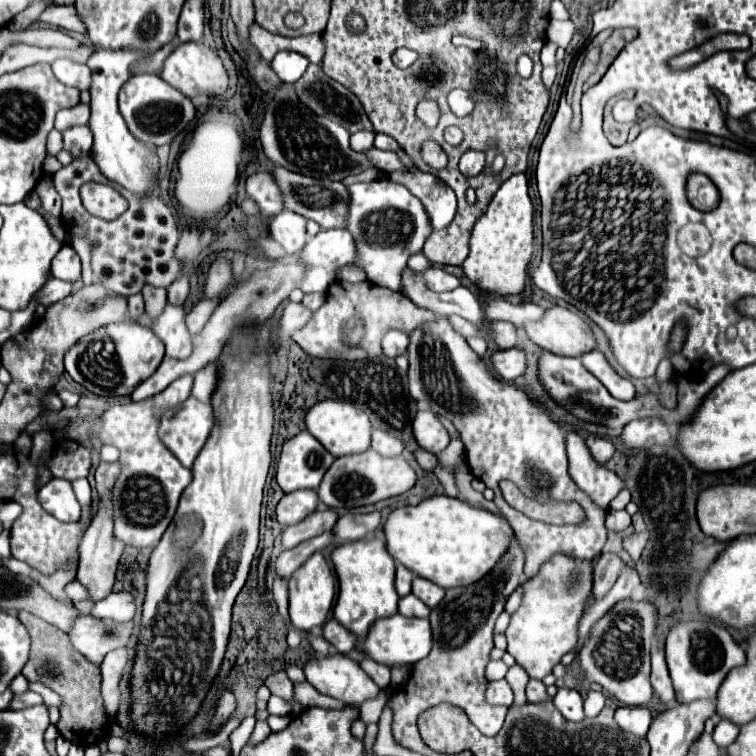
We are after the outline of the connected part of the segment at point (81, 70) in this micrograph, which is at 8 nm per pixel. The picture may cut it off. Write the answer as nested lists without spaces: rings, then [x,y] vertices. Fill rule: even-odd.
[[[66,57],[56,59],[52,63],[52,73],[58,81],[62,81],[68,87],[76,87],[80,91],[90,87],[90,69],[72,59],[66,59]]]

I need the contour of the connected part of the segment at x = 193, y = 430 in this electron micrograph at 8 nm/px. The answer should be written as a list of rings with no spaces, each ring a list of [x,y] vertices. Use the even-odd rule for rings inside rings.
[[[188,397],[172,417],[162,419],[160,439],[178,457],[178,461],[190,469],[214,425],[216,417],[212,405]]]

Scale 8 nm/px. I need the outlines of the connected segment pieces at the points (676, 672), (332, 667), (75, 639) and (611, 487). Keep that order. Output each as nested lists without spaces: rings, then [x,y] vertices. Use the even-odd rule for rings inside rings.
[[[686,621],[670,629],[666,639],[666,663],[676,691],[678,703],[692,703],[698,699],[716,701],[716,693],[730,669],[746,663],[746,653],[736,645],[732,635],[712,621]]]
[[[330,655],[330,657],[322,657],[322,659],[314,659],[314,661],[308,661],[306,667],[304,667],[304,673],[306,673],[306,679],[308,683],[320,691],[322,695],[330,695],[346,705],[354,705],[354,707],[360,707],[364,701],[370,701],[374,697],[380,695],[380,687],[360,669],[360,665],[350,659],[348,655]]]
[[[80,615],[72,629],[68,631],[68,639],[72,645],[94,665],[102,665],[102,659],[108,651],[126,647],[132,633],[132,623],[114,623],[100,621],[92,615]]]
[[[568,433],[566,437],[568,447],[568,471],[572,481],[600,507],[608,509],[610,501],[624,489],[622,479],[598,465],[584,443],[584,439],[576,433]]]

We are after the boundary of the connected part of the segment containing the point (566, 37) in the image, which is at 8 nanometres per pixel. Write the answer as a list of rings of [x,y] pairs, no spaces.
[[[550,21],[546,33],[548,33],[548,39],[554,41],[556,45],[568,47],[568,43],[574,35],[574,25],[572,25],[572,21]]]

